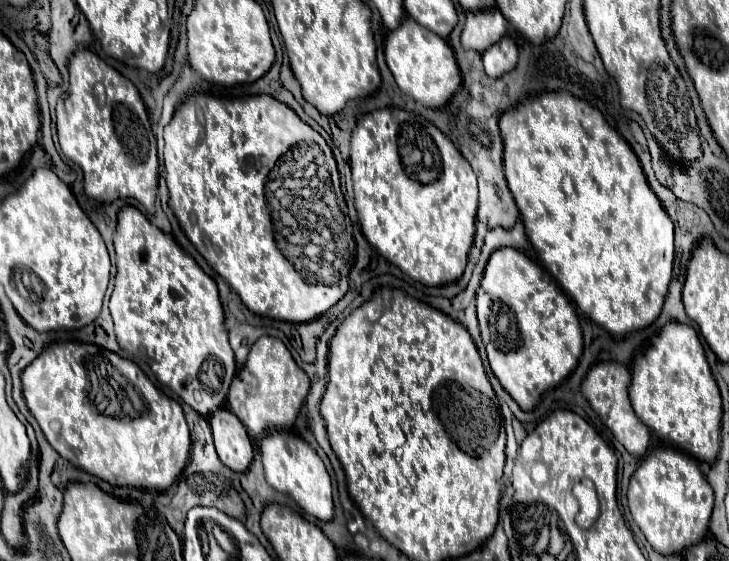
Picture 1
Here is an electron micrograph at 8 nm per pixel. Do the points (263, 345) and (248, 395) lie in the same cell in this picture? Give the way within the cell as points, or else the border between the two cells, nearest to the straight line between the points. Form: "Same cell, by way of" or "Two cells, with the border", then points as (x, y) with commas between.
Same cell, by way of (260, 372), (261, 391)

